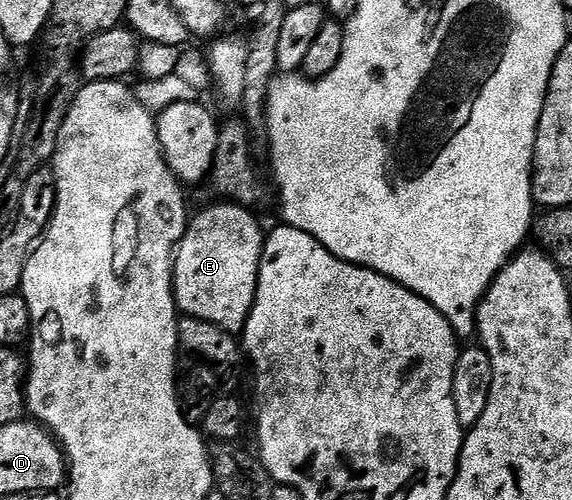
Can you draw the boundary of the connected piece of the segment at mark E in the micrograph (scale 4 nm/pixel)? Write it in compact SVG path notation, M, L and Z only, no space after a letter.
M217 201L186 224L186 232L174 253L174 302L183 316L203 319L231 333L241 332L256 297L258 270L262 260L264 230L253 210L237 203Z

